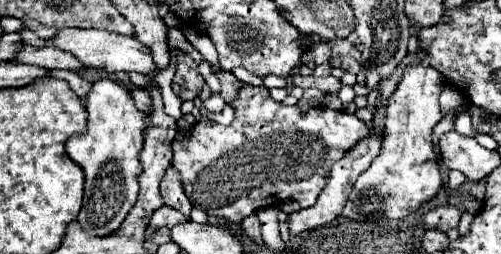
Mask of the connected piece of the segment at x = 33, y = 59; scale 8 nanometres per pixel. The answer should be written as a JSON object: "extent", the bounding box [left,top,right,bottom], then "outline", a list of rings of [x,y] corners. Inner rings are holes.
{"extent":[16,45,86,71],"outline":[[[26,45],[18,51],[16,57],[18,63],[28,63],[28,65],[38,65],[38,67],[46,67],[46,69],[68,69],[68,71],[80,71],[86,69],[86,65],[82,65],[82,61],[78,61],[72,53],[66,53],[62,49],[54,49],[54,47],[32,47]]]}

